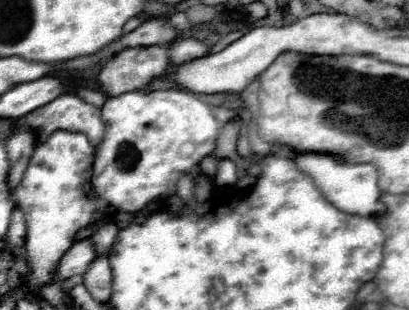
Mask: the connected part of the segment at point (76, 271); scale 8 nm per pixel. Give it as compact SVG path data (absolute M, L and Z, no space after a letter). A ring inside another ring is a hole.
M87 237L87 239L81 239L77 241L67 253L65 257L61 259L61 265L59 265L59 271L57 271L57 279L59 281L65 281L69 279L71 275L83 275L89 267L89 263L97 257L97 251L95 251L95 245L93 241Z

